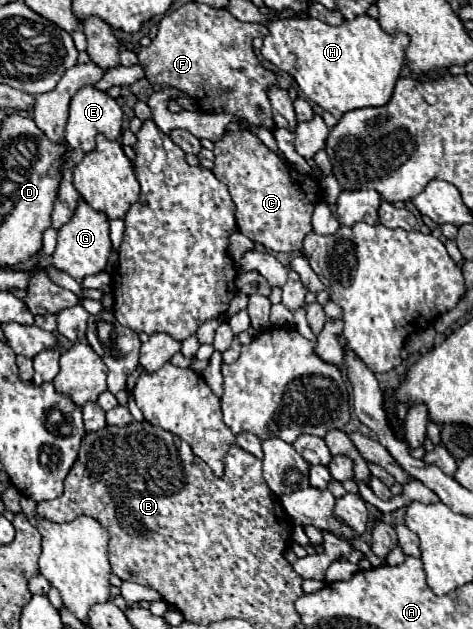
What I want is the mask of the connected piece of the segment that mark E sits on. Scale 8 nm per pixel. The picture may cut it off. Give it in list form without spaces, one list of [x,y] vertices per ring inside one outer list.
[[[83,86],[81,90],[75,92],[75,96],[69,102],[69,118],[67,118],[67,124],[65,124],[65,140],[73,150],[81,148],[83,152],[91,152],[95,148],[97,134],[103,134],[105,138],[111,138],[111,140],[119,140],[121,118],[123,118],[123,112],[113,98],[109,98],[105,92],[101,92],[93,86]]]

